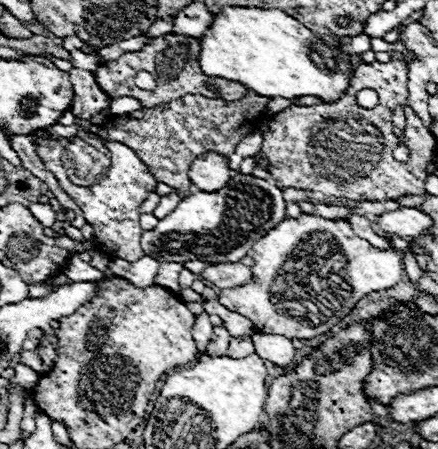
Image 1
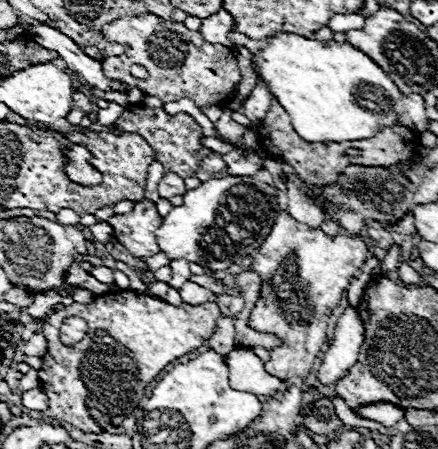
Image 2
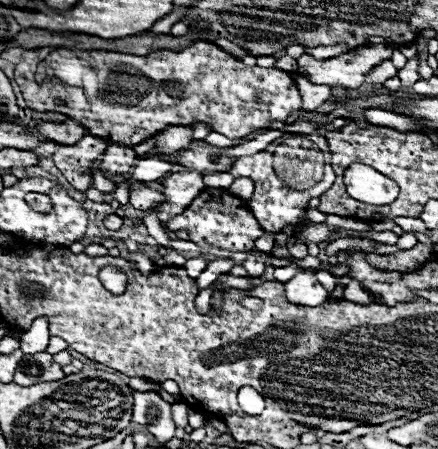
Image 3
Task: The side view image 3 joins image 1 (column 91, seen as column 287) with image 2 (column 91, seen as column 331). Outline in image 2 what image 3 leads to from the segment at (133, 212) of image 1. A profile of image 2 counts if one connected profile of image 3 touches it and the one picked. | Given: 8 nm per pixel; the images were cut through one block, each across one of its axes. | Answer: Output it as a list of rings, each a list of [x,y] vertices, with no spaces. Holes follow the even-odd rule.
[[[72,144],[66,154],[66,176],[82,186],[98,186],[102,182],[102,174],[96,172],[88,162],[90,152],[84,144]]]

